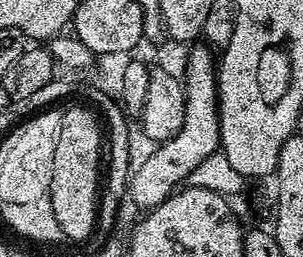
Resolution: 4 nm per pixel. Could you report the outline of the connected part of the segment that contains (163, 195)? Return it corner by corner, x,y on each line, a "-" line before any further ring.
198,43
189,50
184,76
186,87
186,110
184,123
172,139
161,142
155,153
150,153
130,174
128,201
139,205
142,211
155,209
164,203
185,182
204,159
219,152
222,136
218,122
218,74
216,57
210,45

